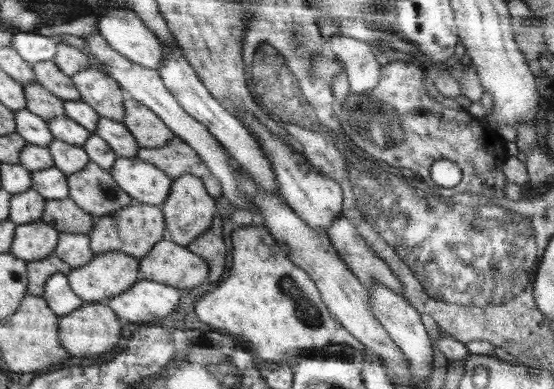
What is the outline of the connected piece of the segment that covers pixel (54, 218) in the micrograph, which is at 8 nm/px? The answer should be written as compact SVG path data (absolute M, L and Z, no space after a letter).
M71 198L46 199L41 222L50 224L51 227L62 233L89 234L93 228L93 217L89 212L83 211Z

